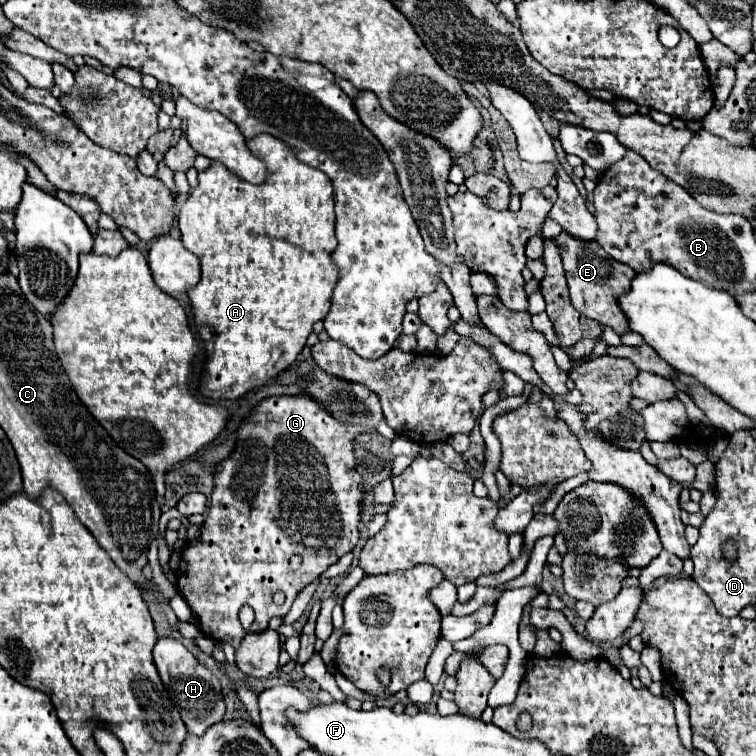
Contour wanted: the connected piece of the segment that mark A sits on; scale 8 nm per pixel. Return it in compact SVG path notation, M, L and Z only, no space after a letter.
M261 134L253 140L247 140L249 150L259 159L267 164L267 172L269 178L265 184L245 184L243 180L239 180L237 176L233 176L223 164L213 164L209 170L199 172L199 186L195 190L189 192L189 198L183 202L181 212L177 216L179 220L179 230L181 230L181 240L185 244L185 248L193 254L197 254L199 262L201 262L201 280L187 290L189 300L191 300L191 312L193 312L193 320L195 320L195 330L197 330L197 338L203 342L205 346L205 370L203 370L203 378L199 380L199 392L207 398L213 400L237 400L241 396L245 396L249 390L267 384L269 380L275 380L281 372L285 372L285 368L289 368L289 364L293 364L297 360L297 356L301 354L307 336L313 332L313 324L317 320L323 320L327 316L327 312L331 310L331 296L333 296L333 288L337 286L339 280L339 272L335 262L331 260L331 254L337 248L337 238L335 238L335 212L333 212L333 186L331 180L317 168L311 168L303 162L299 162L295 158L295 154L281 142L275 140L273 136Z

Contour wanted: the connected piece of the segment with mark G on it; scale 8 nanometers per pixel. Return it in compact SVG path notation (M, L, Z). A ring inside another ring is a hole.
M269 396L265 398L247 418L245 422L239 426L237 430L237 442L235 442L235 450L231 452L231 456L227 460L223 460L215 474L213 474L213 494L211 494L211 504L209 504L209 516L203 524L203 542L199 544L189 544L183 554L181 554L181 564L177 568L177 588L181 592L181 596L185 596L187 604L191 606L191 610L197 614L199 624L203 634L207 634L209 638L213 638L215 642L229 642L233 648L239 648L243 636L247 634L247 630L241 626L239 622L239 610L243 606L251 606L255 610L255 622L251 624L249 632L263 632L269 626L269 620L275 616L285 616L295 600L295 596L307 586L311 584L321 572L325 572L331 564L335 564L343 554L351 552L355 548L355 544L361 538L359 532L359 524L361 524L361 512L363 512L363 496L365 496L365 482L361 478L361 474L357 474L355 470L355 456L353 456L353 440L355 436L359 436L365 428L363 426L355 426L349 422L341 422L337 420L333 414L329 414L329 410L325 406L321 406L315 398L311 396ZM297 554L301 556L301 568L299 570L291 570L289 568L289 560L291 556ZM275 592L283 592L287 596L283 606L275 606L273 604L273 594Z

